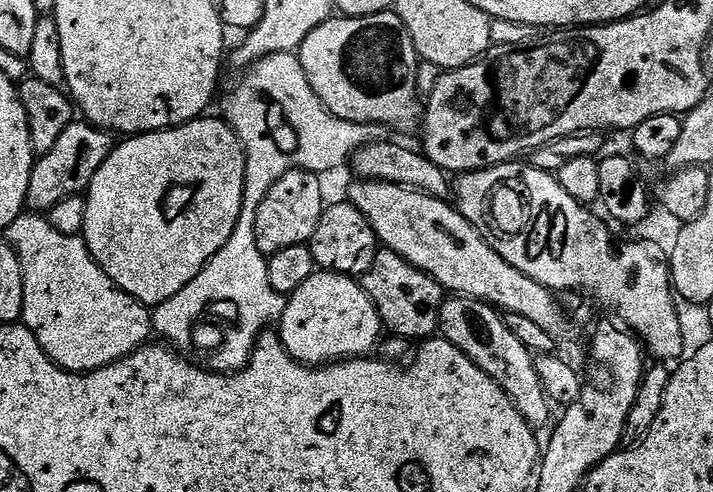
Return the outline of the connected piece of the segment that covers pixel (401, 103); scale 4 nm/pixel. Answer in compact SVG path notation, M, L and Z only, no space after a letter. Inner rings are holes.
M395 11L329 18L306 34L298 55L314 94L330 114L346 122L400 124L408 116L408 107L418 99L416 75L421 59Z

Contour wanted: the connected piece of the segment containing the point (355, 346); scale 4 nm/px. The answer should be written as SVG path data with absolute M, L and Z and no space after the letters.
M318 270L287 297L278 321L278 335L288 355L302 364L323 366L341 360L364 358L380 340L378 310L359 279Z

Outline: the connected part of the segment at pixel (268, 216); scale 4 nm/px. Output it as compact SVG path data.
M295 168L282 174L282 178L278 178L274 186L270 186L266 198L258 206L254 222L258 250L262 250L264 256L273 256L278 254L278 250L287 250L289 246L308 244L311 241L326 207L320 180L321 177L315 172Z

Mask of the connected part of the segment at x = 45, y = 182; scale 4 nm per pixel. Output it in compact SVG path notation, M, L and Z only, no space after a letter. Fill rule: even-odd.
M74 122L58 138L58 143L52 147L50 154L39 157L33 163L28 187L27 207L37 214L46 214L62 198L70 198L87 193L88 183L98 174L102 162L112 152L114 140L102 128L94 128L87 122Z

